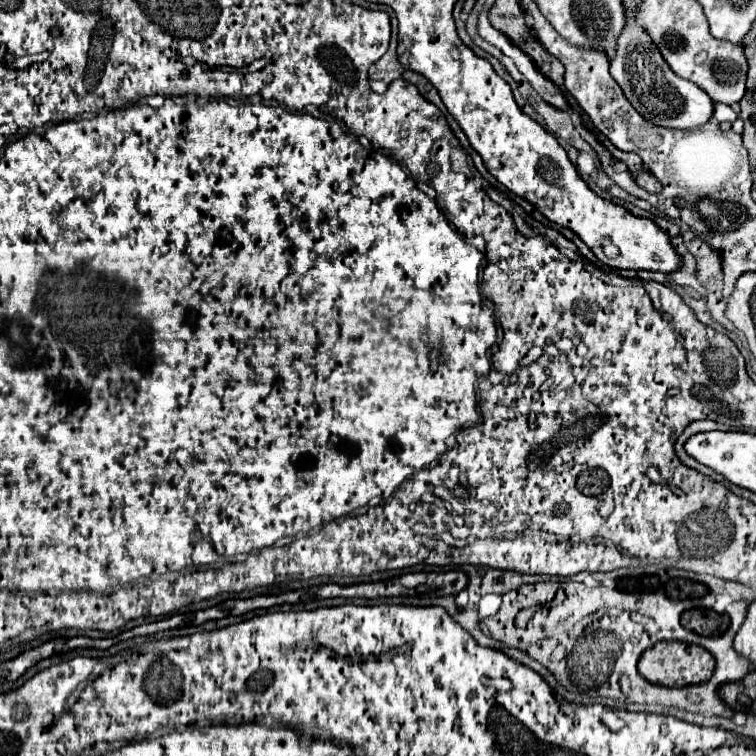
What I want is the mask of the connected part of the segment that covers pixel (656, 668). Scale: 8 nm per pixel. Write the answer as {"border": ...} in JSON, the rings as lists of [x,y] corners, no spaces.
{"border":[[[659,641],[651,649],[647,649],[637,663],[639,673],[647,681],[657,685],[667,685],[667,687],[685,687],[693,683],[703,683],[711,677],[713,667],[715,667],[715,659],[707,649],[685,641]]]}

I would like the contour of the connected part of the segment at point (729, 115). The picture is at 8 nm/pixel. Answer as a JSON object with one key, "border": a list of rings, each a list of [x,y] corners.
{"border":[[[715,103],[715,115],[713,115],[717,121],[729,121],[729,123],[733,123],[739,115],[729,107],[729,105],[719,105],[719,103]]]}

